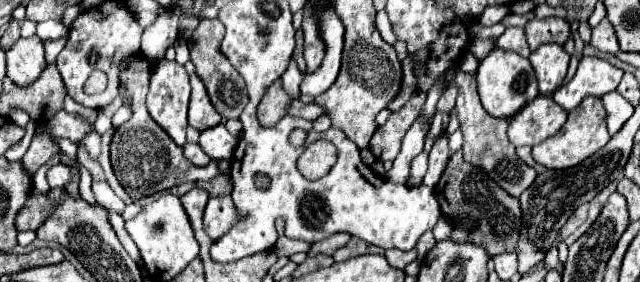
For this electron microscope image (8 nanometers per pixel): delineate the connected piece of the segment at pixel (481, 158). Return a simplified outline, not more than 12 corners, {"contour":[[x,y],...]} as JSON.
{"contour":[[450,67],[420,112],[432,121],[456,85],[464,161],[518,197],[536,177],[506,137],[480,105],[476,73]]}

